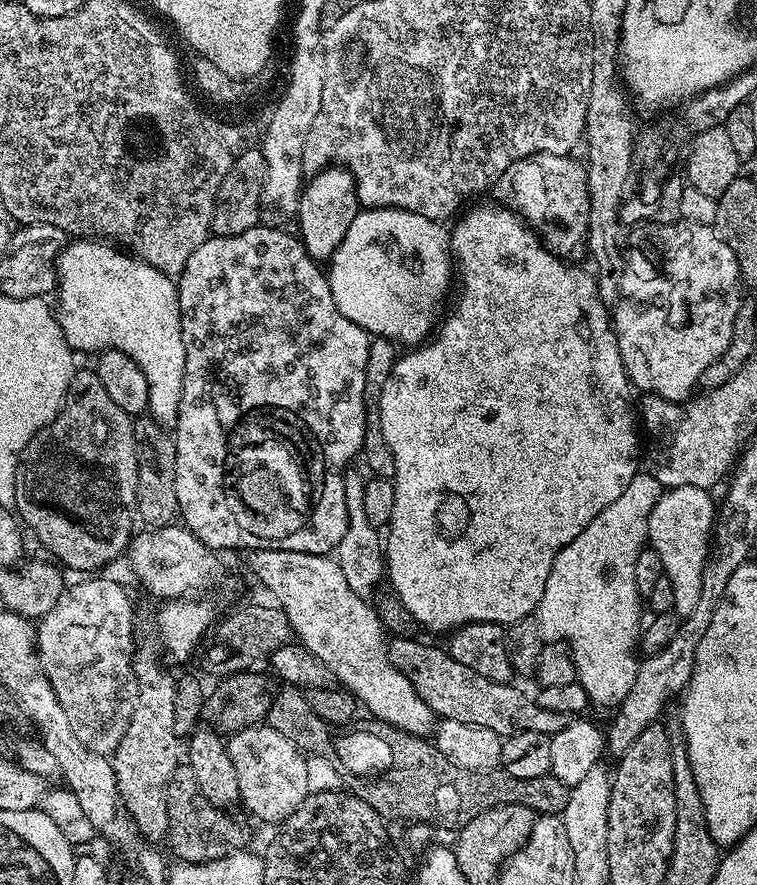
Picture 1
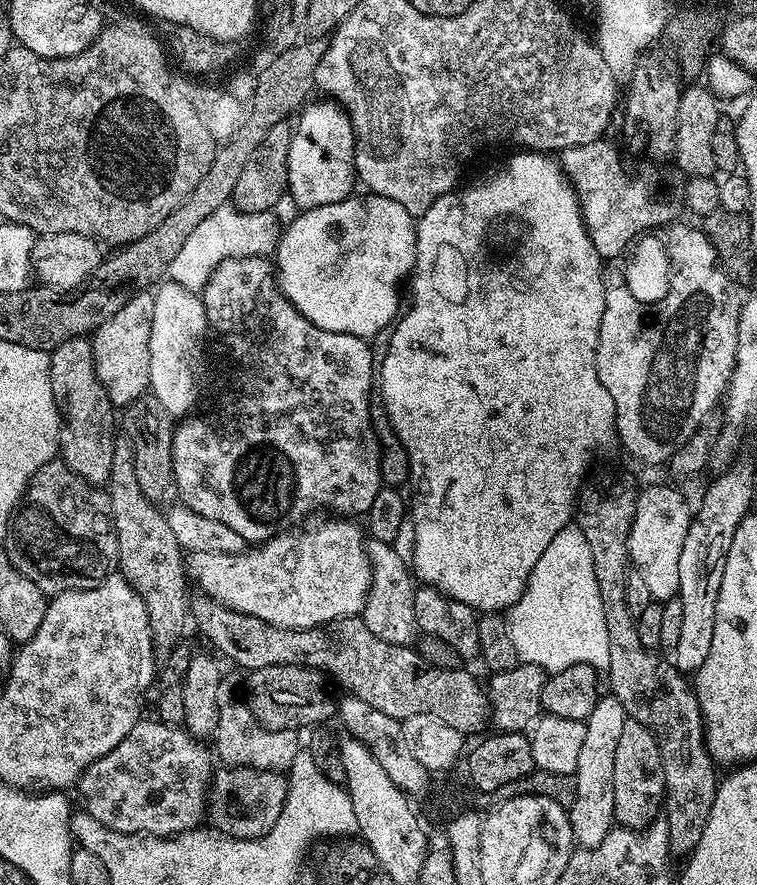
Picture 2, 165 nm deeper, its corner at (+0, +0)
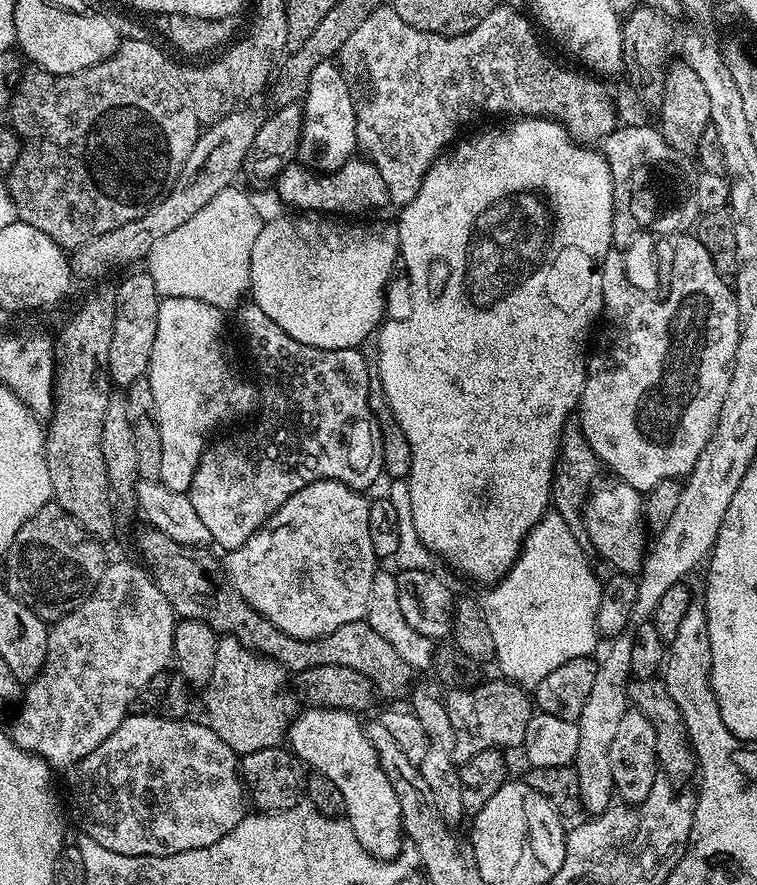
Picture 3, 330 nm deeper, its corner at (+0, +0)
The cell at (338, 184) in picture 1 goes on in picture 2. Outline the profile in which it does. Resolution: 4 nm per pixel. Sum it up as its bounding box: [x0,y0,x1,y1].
[287,102,358,210]

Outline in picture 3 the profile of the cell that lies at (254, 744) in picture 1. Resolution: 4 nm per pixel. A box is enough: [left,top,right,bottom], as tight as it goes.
[202,635,298,756]

